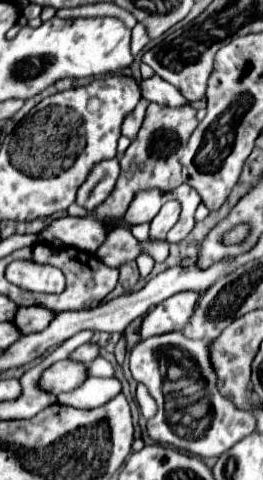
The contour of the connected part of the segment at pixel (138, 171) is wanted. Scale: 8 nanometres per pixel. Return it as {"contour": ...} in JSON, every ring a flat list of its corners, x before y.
{"contour":[[150,102,146,110,144,124,136,136,136,140,128,146,124,156,120,158,120,176,118,182,112,190,112,194,94,210,94,214,112,224,112,218,124,216,128,210,128,204,134,200,134,196,142,190,162,190,162,192,172,192,176,186,180,186,182,172,180,172,180,150,184,148,184,142,188,140,188,134,198,126,196,120,196,108,190,104,184,106,160,106]]}

